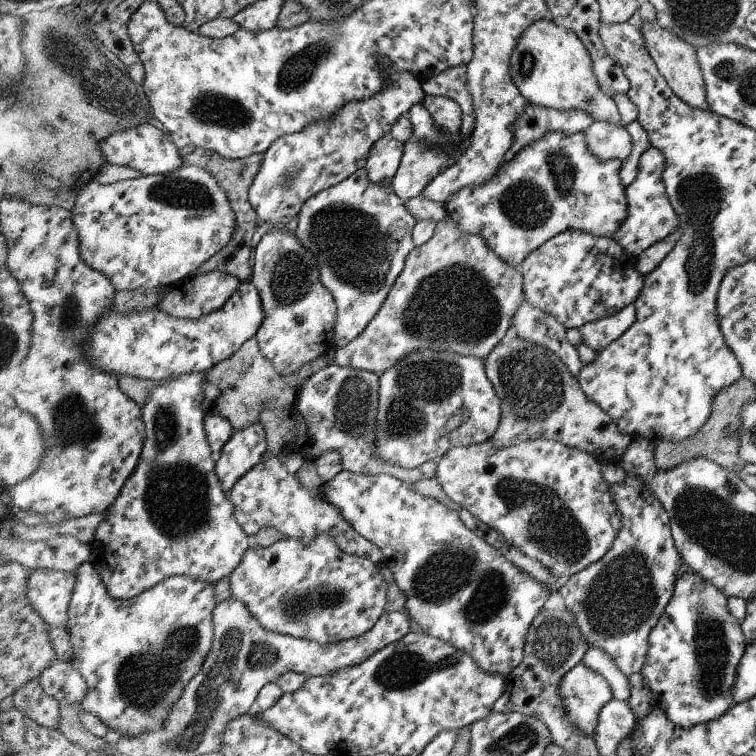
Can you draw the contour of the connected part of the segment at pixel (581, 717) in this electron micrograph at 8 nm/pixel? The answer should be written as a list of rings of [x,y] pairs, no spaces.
[[[580,662],[563,678],[559,693],[568,720],[588,738],[594,739],[599,714],[614,698],[607,679]]]

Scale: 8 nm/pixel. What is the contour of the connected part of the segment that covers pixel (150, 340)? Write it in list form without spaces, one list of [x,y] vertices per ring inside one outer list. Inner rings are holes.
[[[248,280],[239,286],[223,309],[196,320],[174,318],[158,305],[134,314],[122,314],[114,307],[96,330],[92,330],[94,338],[86,346],[88,356],[100,370],[118,374],[120,379],[140,376],[148,380],[170,380],[180,375],[207,373],[227,361],[244,342],[255,337],[266,318],[260,292]]]

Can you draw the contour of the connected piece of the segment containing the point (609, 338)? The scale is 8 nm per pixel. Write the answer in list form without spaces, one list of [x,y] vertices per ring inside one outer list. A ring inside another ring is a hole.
[[[634,304],[620,310],[618,314],[599,318],[579,328],[583,343],[596,352],[602,352],[611,342],[618,340],[635,324],[638,311]]]

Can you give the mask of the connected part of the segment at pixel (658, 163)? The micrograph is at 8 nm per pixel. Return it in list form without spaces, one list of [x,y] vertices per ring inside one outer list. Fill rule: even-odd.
[[[651,147],[641,158],[641,172],[632,185],[627,188],[627,202],[629,203],[629,217],[624,221],[619,232],[611,237],[616,240],[630,254],[638,257],[646,249],[650,249],[656,242],[663,241],[670,233],[674,233],[679,226],[679,215],[668,198],[667,185],[663,181],[667,157],[663,151]]]

